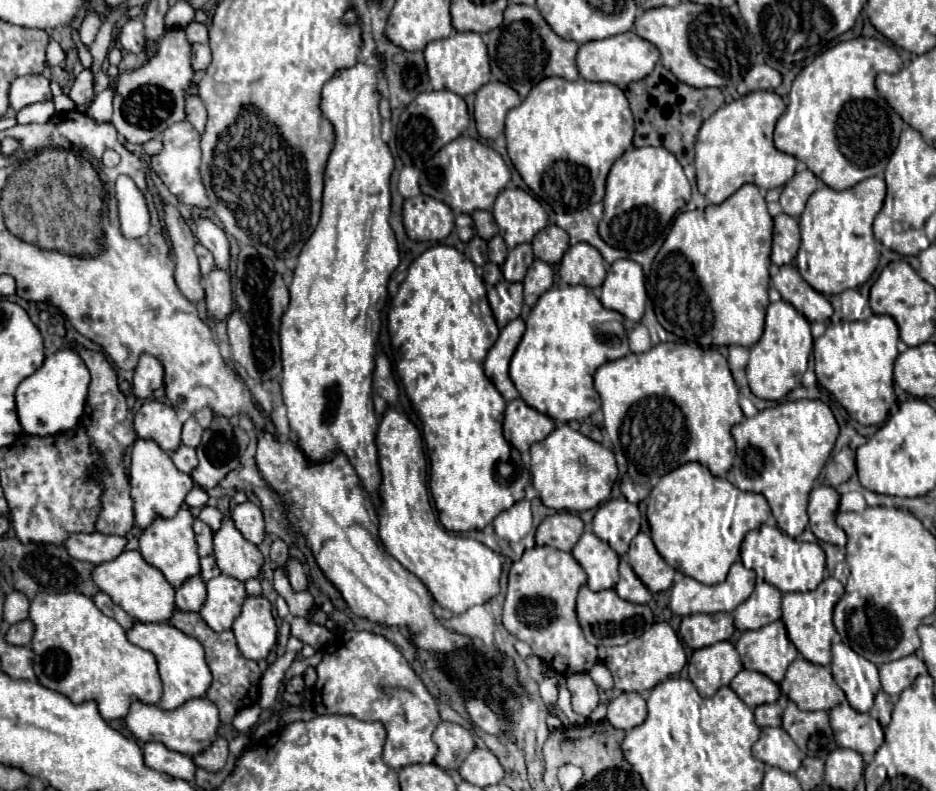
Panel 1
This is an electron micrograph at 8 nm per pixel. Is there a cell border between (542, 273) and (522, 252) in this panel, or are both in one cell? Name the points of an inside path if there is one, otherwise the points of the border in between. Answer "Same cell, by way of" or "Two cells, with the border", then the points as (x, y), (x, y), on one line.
Two cells, with the border (523, 283), (523, 279), (525, 278), (526, 272), (528, 271), (528, 268), (531, 267), (532, 262), (535, 260), (535, 258)

